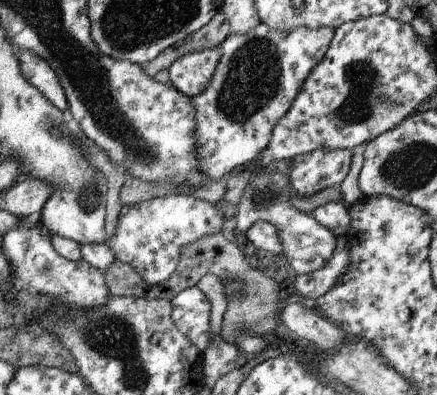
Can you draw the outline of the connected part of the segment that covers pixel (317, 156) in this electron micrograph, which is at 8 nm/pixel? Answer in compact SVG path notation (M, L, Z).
M316 149L290 159L289 180L294 194L309 198L328 186L341 184L349 176L353 151Z

